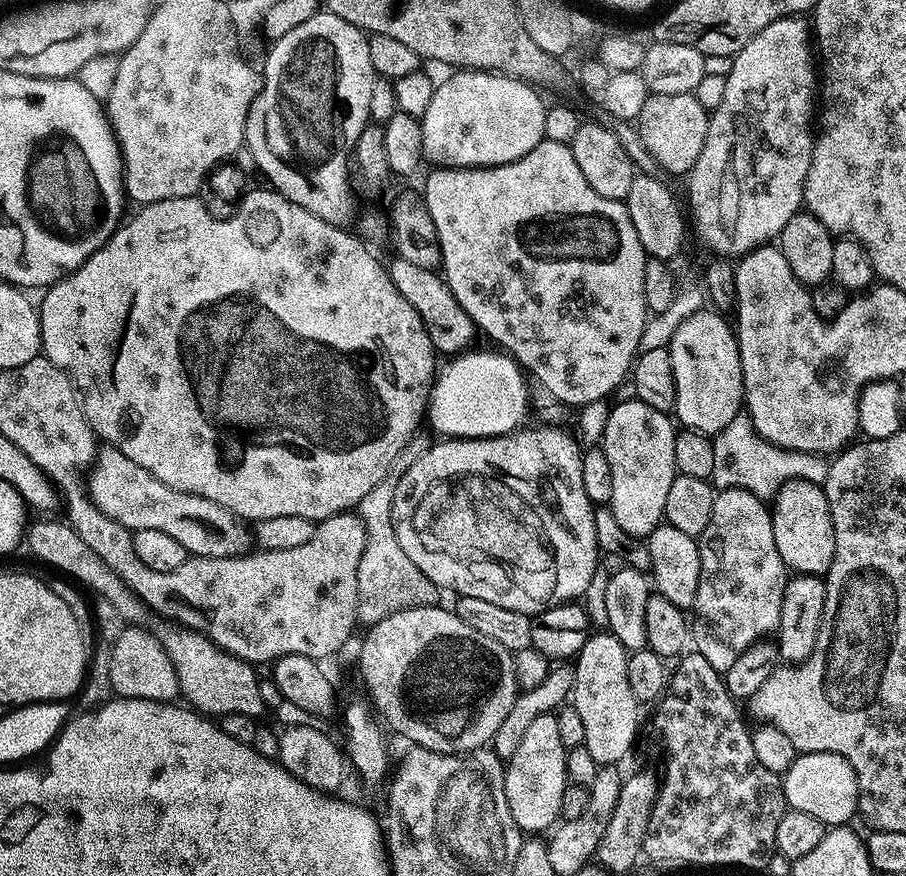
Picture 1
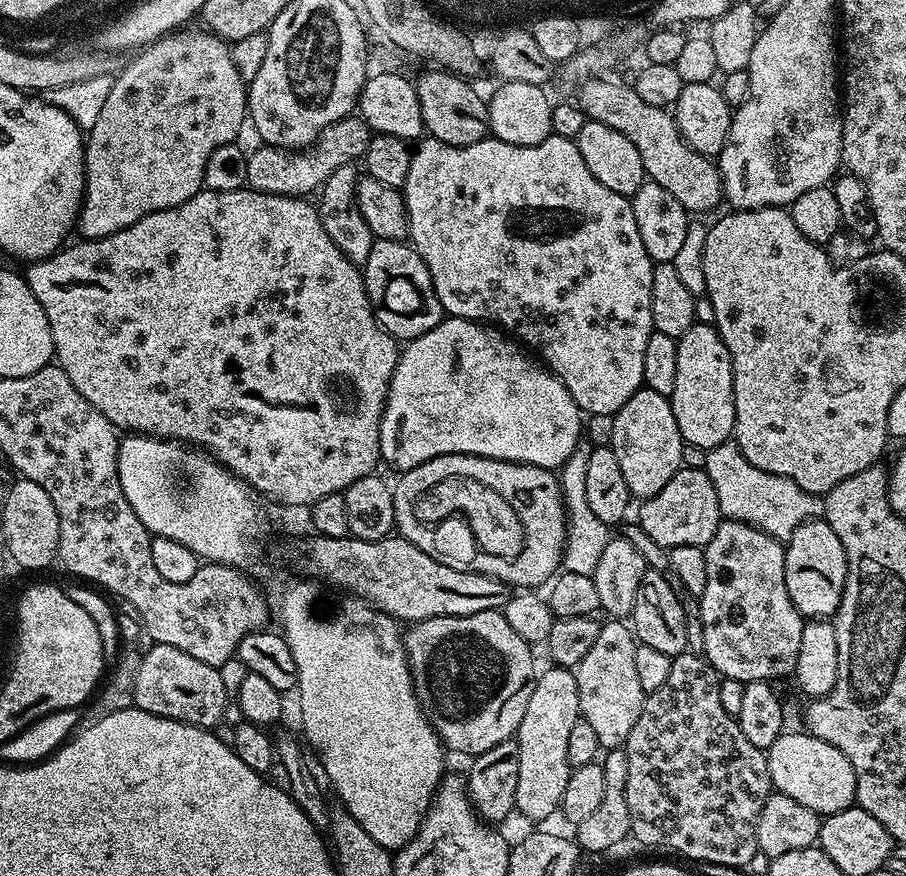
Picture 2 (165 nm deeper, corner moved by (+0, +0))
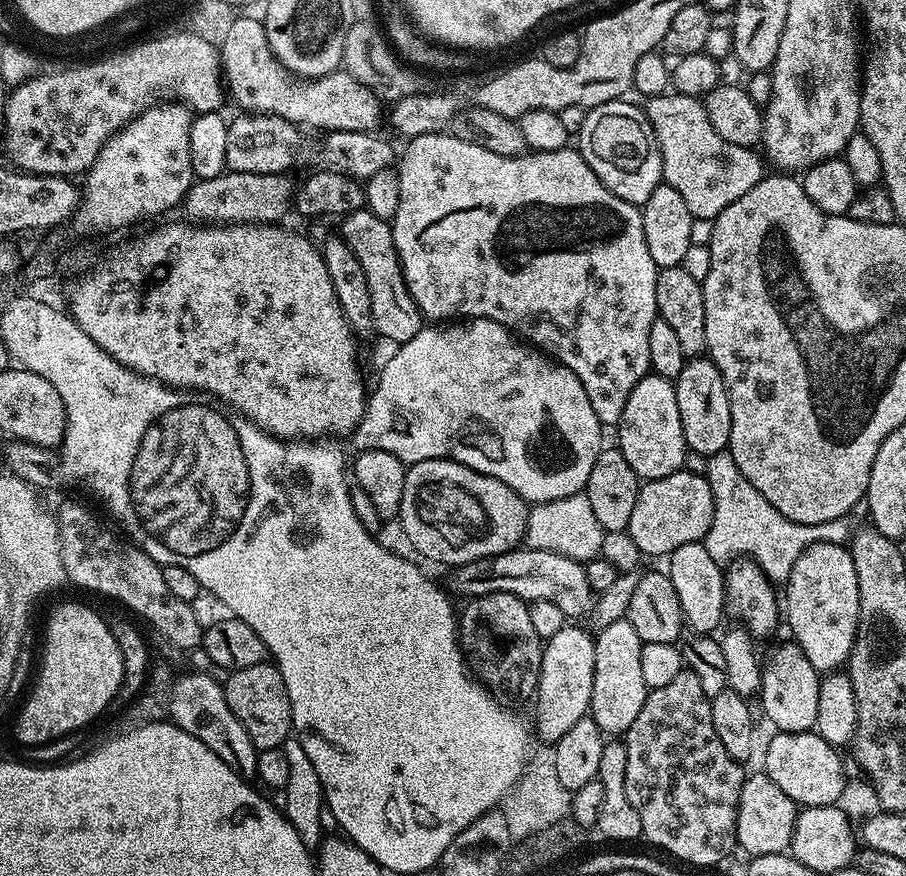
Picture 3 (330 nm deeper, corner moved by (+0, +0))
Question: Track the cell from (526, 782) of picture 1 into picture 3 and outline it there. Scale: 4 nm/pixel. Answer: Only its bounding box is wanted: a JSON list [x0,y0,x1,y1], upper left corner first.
[534,623,596,746]

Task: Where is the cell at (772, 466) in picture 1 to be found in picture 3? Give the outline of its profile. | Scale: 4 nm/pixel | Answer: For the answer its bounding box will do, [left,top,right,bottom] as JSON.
[702,450,854,582]

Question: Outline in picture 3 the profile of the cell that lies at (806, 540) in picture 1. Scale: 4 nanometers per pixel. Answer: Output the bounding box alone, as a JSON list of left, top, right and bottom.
[782,542,860,674]

